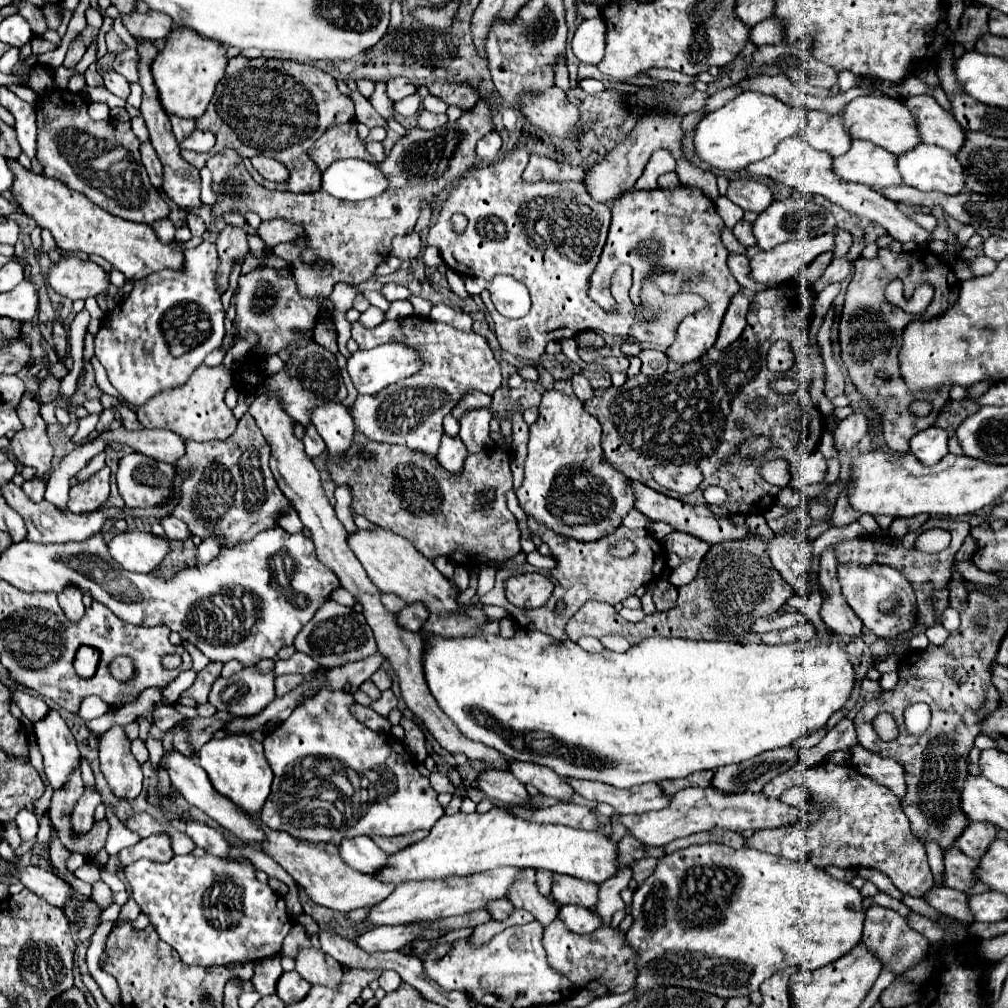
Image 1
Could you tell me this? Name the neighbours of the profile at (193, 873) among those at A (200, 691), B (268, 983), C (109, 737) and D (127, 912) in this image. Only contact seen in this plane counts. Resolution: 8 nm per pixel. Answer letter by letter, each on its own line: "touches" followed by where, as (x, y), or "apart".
A: apart
B: touches (267, 957)
C: apart
D: touches (137, 903)

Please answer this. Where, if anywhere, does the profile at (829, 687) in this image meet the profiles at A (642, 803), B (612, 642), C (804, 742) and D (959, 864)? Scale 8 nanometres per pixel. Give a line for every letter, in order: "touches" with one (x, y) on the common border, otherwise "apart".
A: touches (610, 784)
B: touches (616, 650)
C: touches (808, 735)
D: apart

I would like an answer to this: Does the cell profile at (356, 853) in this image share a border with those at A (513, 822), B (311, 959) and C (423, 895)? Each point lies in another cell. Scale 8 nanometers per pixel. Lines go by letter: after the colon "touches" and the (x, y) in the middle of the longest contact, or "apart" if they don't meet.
A: touches (385, 867)
B: apart
C: apart

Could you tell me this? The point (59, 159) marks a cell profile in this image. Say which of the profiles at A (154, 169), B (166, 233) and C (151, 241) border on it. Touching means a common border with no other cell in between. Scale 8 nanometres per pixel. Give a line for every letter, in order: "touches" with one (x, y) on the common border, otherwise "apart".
A: touches (140, 157)
B: touches (158, 219)
C: touches (94, 202)

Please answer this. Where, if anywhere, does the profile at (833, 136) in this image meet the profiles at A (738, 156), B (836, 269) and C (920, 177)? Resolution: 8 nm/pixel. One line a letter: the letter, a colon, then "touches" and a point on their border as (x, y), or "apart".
A: touches (805, 123)
B: apart
C: apart

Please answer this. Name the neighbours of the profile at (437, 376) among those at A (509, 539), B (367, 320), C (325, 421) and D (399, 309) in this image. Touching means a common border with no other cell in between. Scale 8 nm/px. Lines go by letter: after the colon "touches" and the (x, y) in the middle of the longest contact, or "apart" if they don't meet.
A: touches (394, 443)
B: touches (370, 328)
C: touches (352, 420)
D: touches (398, 318)

